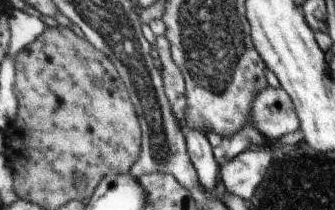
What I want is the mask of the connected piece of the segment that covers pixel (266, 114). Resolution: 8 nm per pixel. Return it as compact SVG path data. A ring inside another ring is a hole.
M281 87L265 88L254 98L251 107L249 122L253 122L269 142L275 142L281 135L300 129L292 101Z

